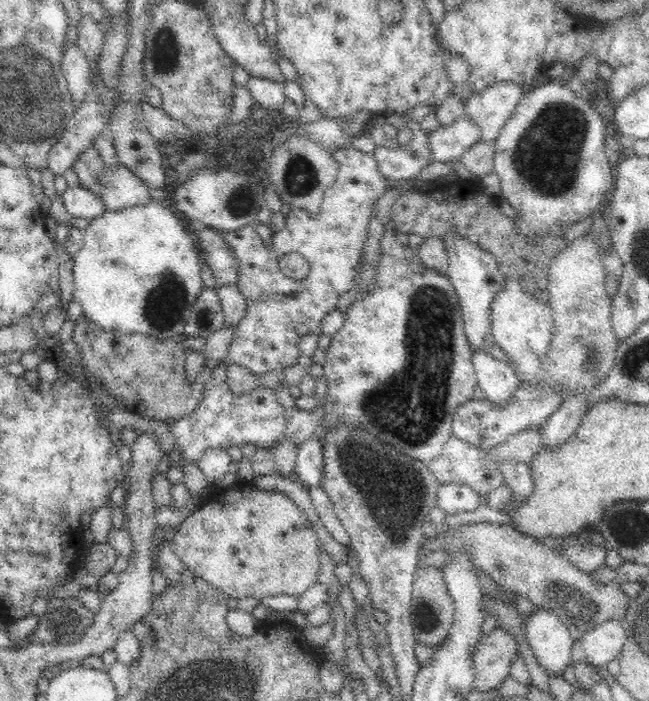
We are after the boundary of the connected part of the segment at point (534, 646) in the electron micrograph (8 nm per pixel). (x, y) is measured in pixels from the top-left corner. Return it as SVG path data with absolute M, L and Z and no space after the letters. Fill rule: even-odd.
M537 607L527 616L525 637L542 668L548 674L562 674L574 640L558 615Z

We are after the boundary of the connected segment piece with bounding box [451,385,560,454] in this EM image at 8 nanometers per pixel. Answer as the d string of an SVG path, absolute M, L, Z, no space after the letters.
M530 385L518 386L512 398L504 404L497 405L487 400L469 400L463 402L453 414L453 436L472 447L488 454L496 446L508 442L510 436L539 428L541 424L560 406L558 395L546 395L544 391L536 391Z

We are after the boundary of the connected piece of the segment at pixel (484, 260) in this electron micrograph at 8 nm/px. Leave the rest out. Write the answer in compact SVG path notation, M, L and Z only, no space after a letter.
M448 234L448 238L444 238L444 247L446 247L448 257L450 257L446 277L458 295L466 337L473 352L476 352L476 350L484 348L483 338L490 334L491 302L505 285L507 278L501 273L498 259L491 252L468 242L466 238Z

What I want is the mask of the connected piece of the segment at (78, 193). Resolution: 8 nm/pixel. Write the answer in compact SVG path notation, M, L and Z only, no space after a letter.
M84 187L67 189L61 197L70 218L87 220L90 223L107 210L100 195Z

